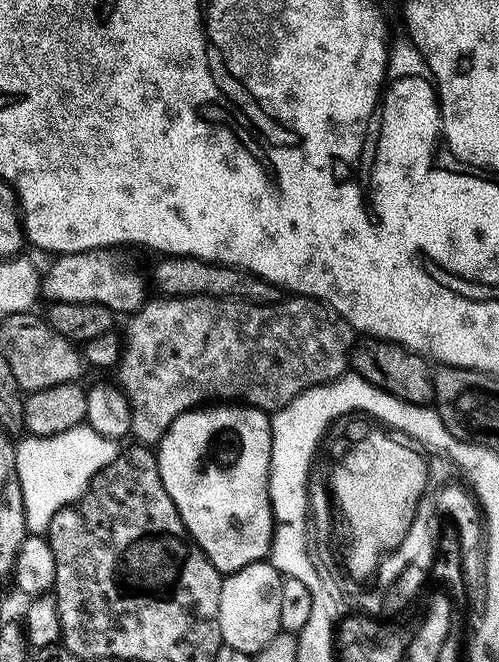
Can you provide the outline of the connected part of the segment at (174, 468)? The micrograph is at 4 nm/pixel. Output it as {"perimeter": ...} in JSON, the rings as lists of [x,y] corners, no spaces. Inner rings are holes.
{"perimeter":[[[220,402],[215,406],[201,406],[191,412],[184,412],[166,430],[166,434],[160,437],[155,454],[162,486],[166,486],[166,494],[170,494],[170,498],[186,526],[188,535],[192,537],[192,543],[198,545],[208,555],[208,560],[221,574],[234,573],[239,568],[245,568],[248,564],[259,564],[271,553],[274,531],[274,500],[268,490],[268,471],[272,457],[272,421],[269,413],[265,412],[263,408],[241,406],[236,402]]]}

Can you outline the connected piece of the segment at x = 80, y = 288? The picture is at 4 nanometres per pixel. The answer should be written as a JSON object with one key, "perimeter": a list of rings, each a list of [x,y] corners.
{"perimeter":[[[95,248],[89,252],[66,252],[57,255],[48,272],[46,268],[43,273],[43,295],[48,295],[47,299],[52,302],[94,302],[106,306],[114,314],[137,312],[146,303],[149,285],[146,283],[145,273],[143,276],[124,252],[127,251]]]}

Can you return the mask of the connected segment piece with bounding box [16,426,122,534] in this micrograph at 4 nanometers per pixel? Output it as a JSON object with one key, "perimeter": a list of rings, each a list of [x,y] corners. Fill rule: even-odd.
{"perimeter":[[[87,426],[71,428],[62,434],[54,434],[53,436],[28,434],[25,437],[24,441],[21,439],[16,445],[16,469],[18,470],[18,482],[21,486],[24,518],[29,533],[44,534],[47,533],[54,514],[58,514],[60,508],[79,500],[80,495],[92,483],[92,479],[103,468],[110,466],[110,462],[114,462],[114,458],[120,455],[122,448],[117,441],[106,438]]]}

